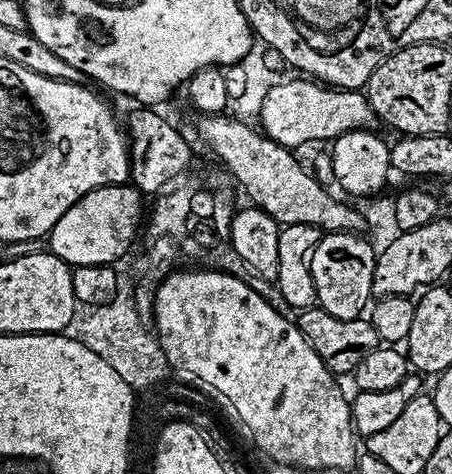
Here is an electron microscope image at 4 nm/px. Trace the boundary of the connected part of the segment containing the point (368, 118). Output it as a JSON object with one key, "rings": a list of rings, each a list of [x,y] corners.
{"rings":[[[302,79],[271,84],[260,109],[258,121],[262,123],[261,130],[282,147],[299,149],[306,143],[326,139],[333,141],[346,132],[378,129],[380,120],[365,92],[331,88],[310,79]]]}

